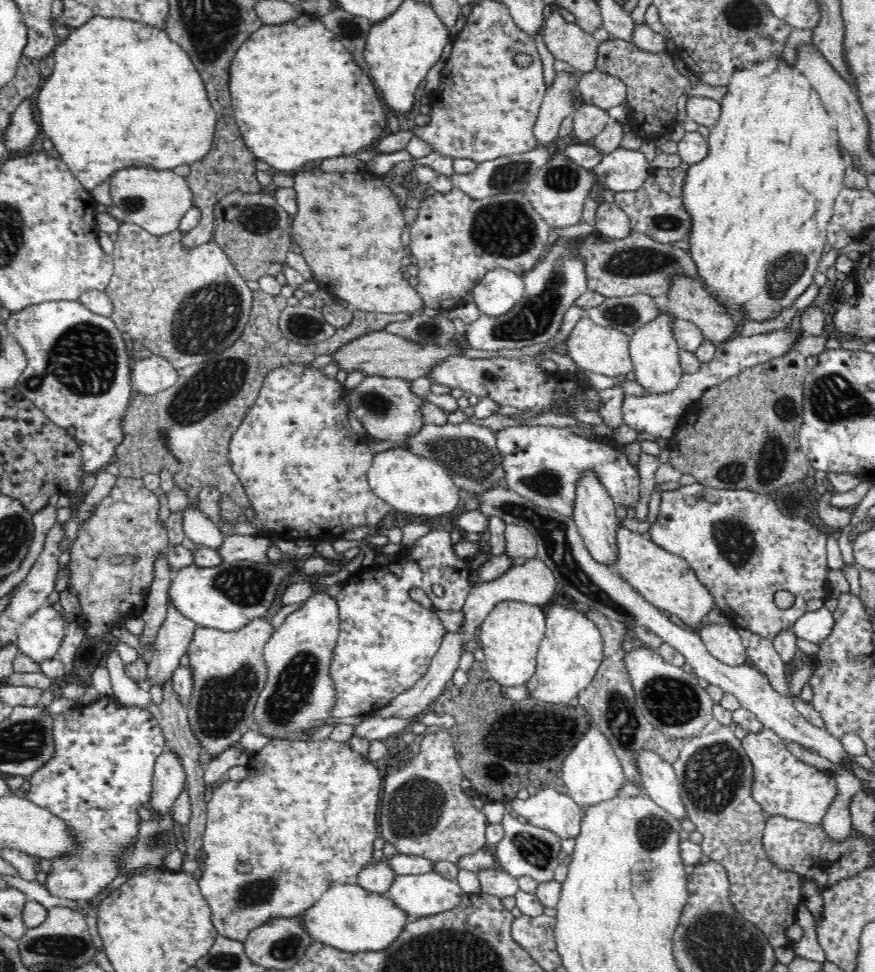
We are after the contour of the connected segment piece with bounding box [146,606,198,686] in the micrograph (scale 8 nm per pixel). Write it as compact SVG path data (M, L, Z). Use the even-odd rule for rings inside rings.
M168 606L166 620L160 626L154 648L150 651L146 672L151 684L162 686L180 666L180 658L184 656L194 628L198 628L194 622L181 616L173 606Z

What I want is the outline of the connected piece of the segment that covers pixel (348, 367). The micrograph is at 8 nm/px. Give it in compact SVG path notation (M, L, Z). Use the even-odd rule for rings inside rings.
M382 330L367 332L366 336L358 335L358 340L352 340L334 354L334 362L338 360L342 364L343 373L360 370L368 377L398 377L412 381L425 375L425 372L440 359L460 355L462 347L452 341L445 345L422 344Z

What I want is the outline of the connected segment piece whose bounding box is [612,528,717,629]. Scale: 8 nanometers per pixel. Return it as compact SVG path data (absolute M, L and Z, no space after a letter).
M626 528L618 530L618 543L615 543L616 558L612 566L618 575L629 582L636 591L658 609L676 614L688 626L700 627L708 612L717 606L712 593L697 580L689 563L652 542L646 534L636 534Z

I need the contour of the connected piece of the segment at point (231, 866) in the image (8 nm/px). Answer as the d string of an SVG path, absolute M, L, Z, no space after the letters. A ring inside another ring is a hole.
M272 739L266 748L262 748L248 758L245 766L248 776L240 780L229 780L222 784L218 790L212 792L210 802L206 806L205 830L201 842L204 842L204 872L196 882L200 889L201 896L204 897L207 910L209 910L209 920L221 937L228 937L238 941L246 940L248 932L252 928L262 926L266 921L278 917L296 917L318 902L326 890L336 885L356 885L356 878L366 864L374 861L372 857L374 840L379 837L377 828L377 811L379 810L380 777L375 763L363 757L359 751L354 750L349 744L342 742L332 742L332 740L322 740L322 742L304 742L300 740Z

